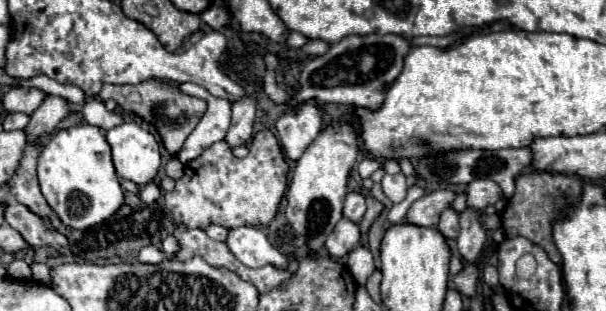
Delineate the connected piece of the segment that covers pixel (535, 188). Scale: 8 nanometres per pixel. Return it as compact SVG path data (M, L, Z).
M537 171L537 173L525 173L515 179L515 193L507 201L505 209L499 213L501 215L501 225L507 237L527 237L529 241L537 243L547 251L547 255L561 265L559 253L553 245L551 239L551 223L555 217L559 217L561 207L569 201L579 201L581 197L581 179L577 177L567 177L561 173L549 173L549 171Z

